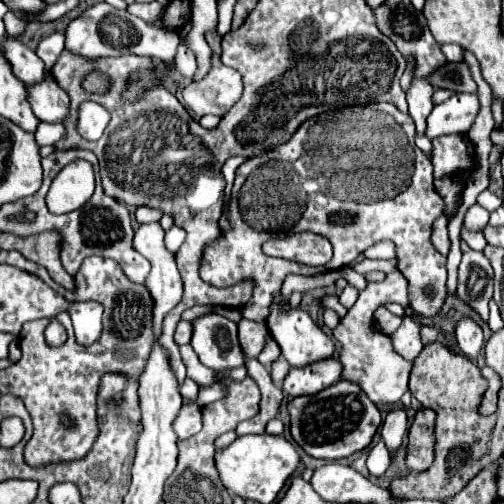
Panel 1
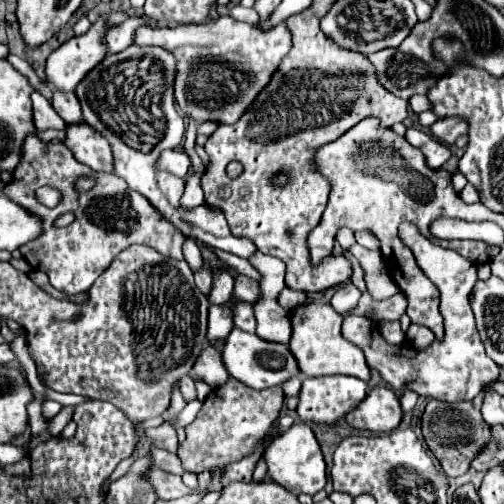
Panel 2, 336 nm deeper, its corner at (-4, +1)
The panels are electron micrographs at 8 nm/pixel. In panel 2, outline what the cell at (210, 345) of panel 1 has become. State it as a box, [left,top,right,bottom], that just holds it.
[222,329,300,389]

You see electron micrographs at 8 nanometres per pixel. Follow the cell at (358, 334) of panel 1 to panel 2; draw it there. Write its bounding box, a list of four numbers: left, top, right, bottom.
[342,223,500,403]

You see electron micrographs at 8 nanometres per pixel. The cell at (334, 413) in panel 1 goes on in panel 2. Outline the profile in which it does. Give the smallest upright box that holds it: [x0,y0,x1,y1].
[348,387,402,433]

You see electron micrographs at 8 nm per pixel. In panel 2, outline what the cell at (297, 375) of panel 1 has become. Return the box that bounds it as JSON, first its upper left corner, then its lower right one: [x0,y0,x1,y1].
[296,375,368,425]

